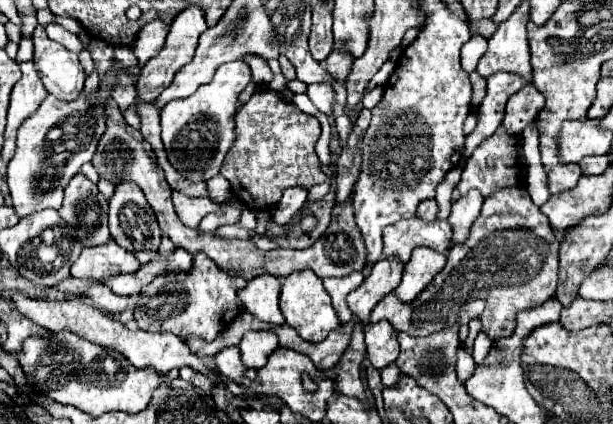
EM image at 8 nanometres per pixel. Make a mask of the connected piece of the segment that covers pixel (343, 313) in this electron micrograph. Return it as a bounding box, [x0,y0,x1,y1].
[322,271,363,323]

